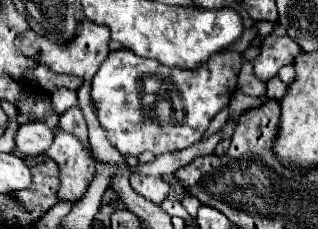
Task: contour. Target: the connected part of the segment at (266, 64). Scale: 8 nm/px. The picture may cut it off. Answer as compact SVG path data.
M275 24L273 32L263 38L261 54L253 60L255 76L261 82L269 82L283 66L293 66L299 52L301 48L287 36L287 32L283 32L283 28L279 28L279 24Z

